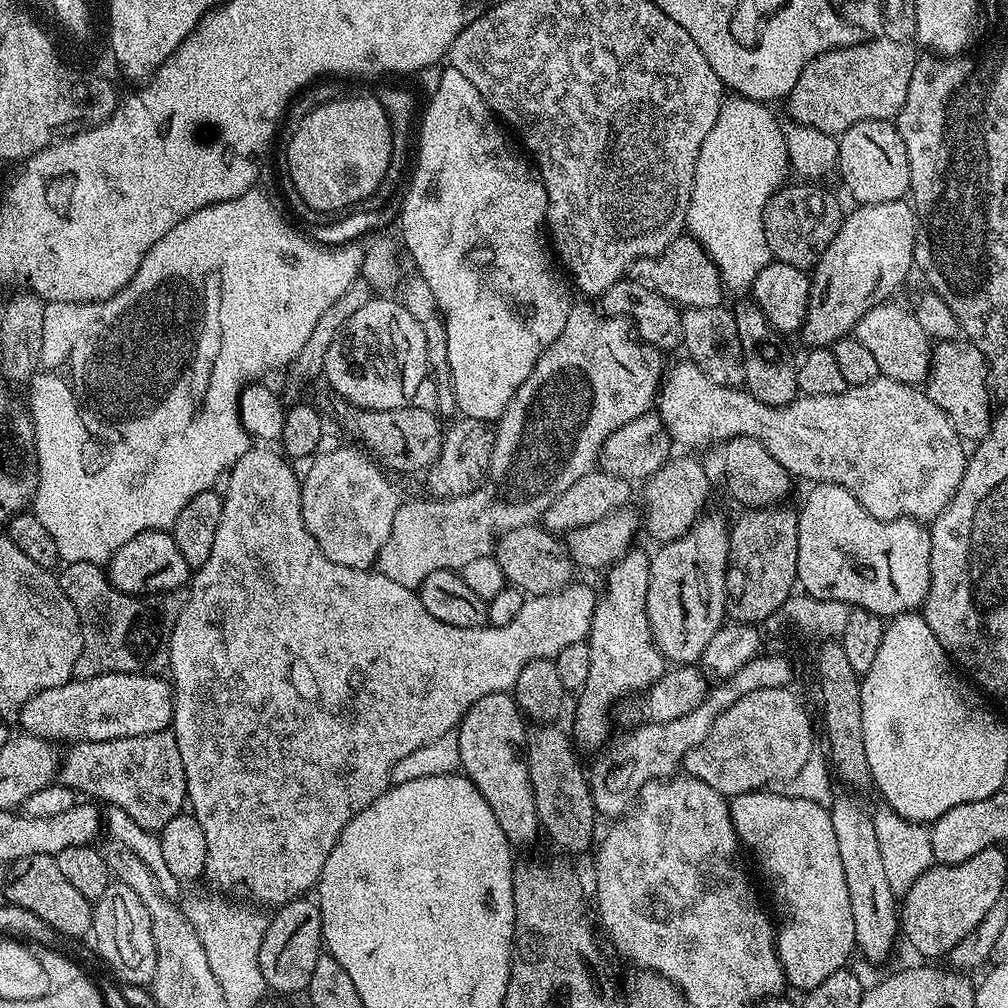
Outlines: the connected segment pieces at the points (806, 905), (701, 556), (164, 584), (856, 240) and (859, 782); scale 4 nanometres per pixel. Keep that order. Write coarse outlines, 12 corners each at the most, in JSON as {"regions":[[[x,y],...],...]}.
{"regions":[[[731,797],[768,875],[784,979],[807,990],[857,951],[831,811]],[[709,511],[651,553],[646,614],[695,665],[726,620],[729,521]],[[171,531],[118,546],[106,575],[126,594],[183,589],[190,569]],[[907,199],[853,207],[810,272],[809,349],[849,335],[913,271]],[[821,639],[816,676],[827,759],[845,789],[873,787],[861,677],[839,639]]]}

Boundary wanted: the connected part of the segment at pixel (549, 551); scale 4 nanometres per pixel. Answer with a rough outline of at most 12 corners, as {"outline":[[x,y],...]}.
{"outline":[[504,532],[494,555],[505,581],[528,596],[558,592],[574,565],[553,533]]}

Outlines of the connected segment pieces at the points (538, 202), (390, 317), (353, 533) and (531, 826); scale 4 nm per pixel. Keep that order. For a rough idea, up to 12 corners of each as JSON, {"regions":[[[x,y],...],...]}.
{"regions":[[[459,70],[398,212],[459,415],[500,419],[574,297],[533,165]],[[399,299],[354,313],[323,379],[354,406],[409,407],[426,336]],[[348,446],[300,485],[306,530],[338,566],[371,569],[402,495]],[[486,694],[454,734],[463,775],[509,844],[542,829],[515,695]]]}

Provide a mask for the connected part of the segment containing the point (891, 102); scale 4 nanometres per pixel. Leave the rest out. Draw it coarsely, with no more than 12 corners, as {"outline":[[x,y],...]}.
{"outline":[[883,38],[802,70],[791,119],[839,137],[899,117],[916,60]]}

